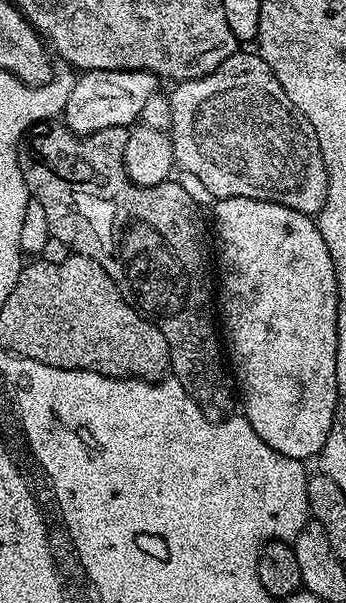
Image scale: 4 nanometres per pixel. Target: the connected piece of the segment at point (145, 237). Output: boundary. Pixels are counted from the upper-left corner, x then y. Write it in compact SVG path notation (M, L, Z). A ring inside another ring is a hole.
M40 122L33 125L27 131L27 135L22 144L19 145L19 165L21 174L27 183L28 193L39 203L39 208L43 211L41 220L49 224L49 230L53 238L59 238L65 246L70 248L72 253L93 258L93 262L103 265L105 274L113 278L113 282L121 290L121 294L133 307L143 313L148 320L152 320L165 334L165 342L169 342L169 354L171 355L170 375L197 402L201 414L209 418L209 422L223 424L226 420L231 420L237 414L237 385L235 377L225 359L225 344L221 339L221 328L217 323L217 284L213 279L213 256L207 253L207 232L209 236L209 224L203 221L203 216L199 213L199 204L182 188L179 184L164 182L157 186L142 188L139 184L134 184L125 170L125 146L129 146L130 131L127 128L110 128L109 130L97 130L88 136L78 136L75 132L67 129L67 125L62 122Z

